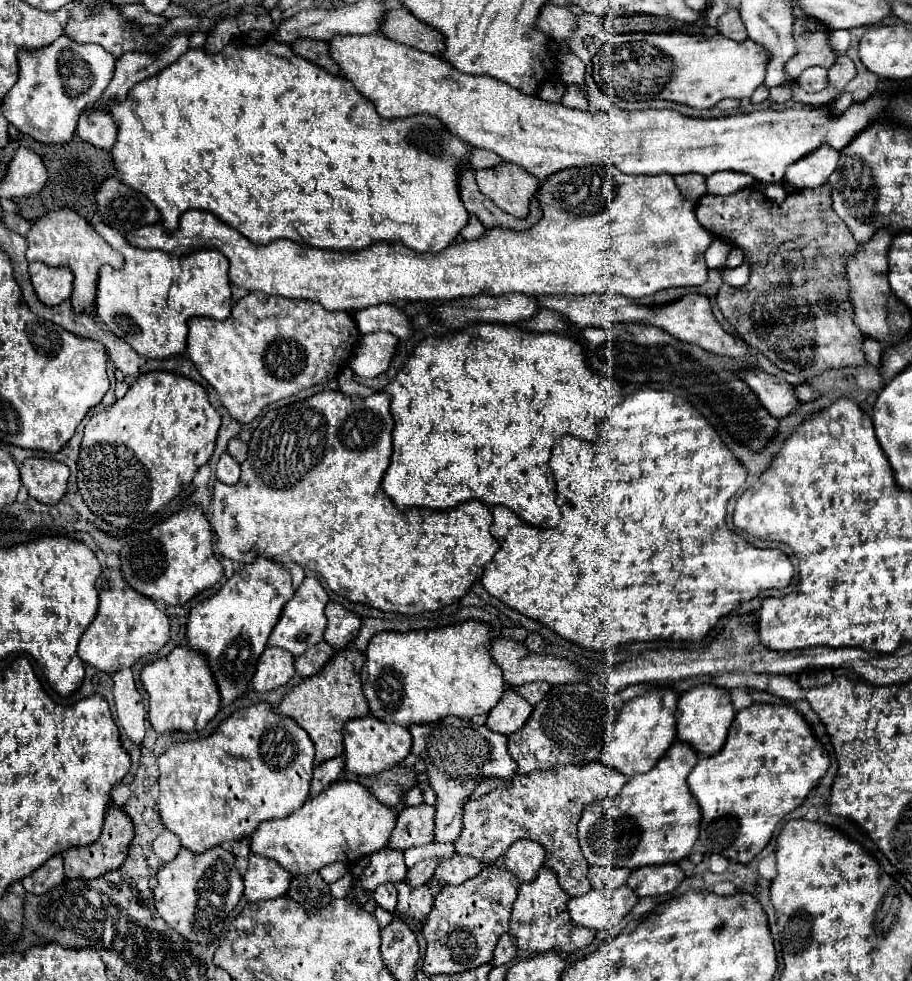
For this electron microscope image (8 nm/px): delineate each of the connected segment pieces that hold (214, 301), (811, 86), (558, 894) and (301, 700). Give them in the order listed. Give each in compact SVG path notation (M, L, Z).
M97 224L95 230L125 258L121 270L113 270L111 266L103 266L99 270L95 292L95 316L105 330L121 336L133 350L141 352L141 356L167 358L183 352L187 340L187 320L193 316L205 316L213 320L225 320L229 316L231 312L231 288L227 278L229 262L225 260L225 256L221 256L221 252L203 248L187 256L171 256L161 250L137 248L129 244L129 240L121 232L111 230L105 224Z
M807 68L803 70L803 74L797 78L797 84L805 90L805 92L821 92L827 86L827 70L825 68Z
M543 866L533 882L523 882L517 900L513 904L511 912L511 928L509 934L515 936L519 950L525 952L547 952L547 950L559 950L559 952L575 952L585 948L587 944L593 942L595 930L589 930L585 926L577 926L571 922L569 912L567 912L567 902L569 894L559 886L557 874Z
M345 648L343 652L335 652L329 664L323 666L321 672L315 676L305 678L297 684L289 694L285 694L283 702L279 704L277 712L287 714L305 728L309 738L315 744L315 766L329 758L343 756L343 726L351 718L361 718L369 714L369 702L363 694L361 684L361 668L365 664L365 654L359 650Z

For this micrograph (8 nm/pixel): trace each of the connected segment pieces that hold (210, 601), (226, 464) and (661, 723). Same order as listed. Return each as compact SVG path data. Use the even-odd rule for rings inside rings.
M255 556L251 564L243 564L223 588L191 608L187 622L187 644L193 650L207 654L213 676L219 684L221 706L231 704L241 696L253 678L257 660L267 646L267 638L279 620L279 614L295 588L291 584L289 570L275 558Z
M225 450L215 466L215 478L225 484L235 484L239 480L239 462Z
M655 686L655 688L647 690L645 694L625 702L611 734L603 742L599 758L609 768L613 768L625 776L649 772L657 764L657 760L669 750L669 746L675 742L675 736L677 736L677 730L675 730L677 700L679 700L679 696L673 688Z

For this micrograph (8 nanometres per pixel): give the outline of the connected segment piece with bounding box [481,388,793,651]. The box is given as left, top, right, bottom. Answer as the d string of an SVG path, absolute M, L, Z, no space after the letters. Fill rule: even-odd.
M635 390L633 394L625 396L623 402L611 410L607 418L599 422L601 440L587 442L573 436L561 436L553 450L551 450L551 470L557 482L557 500L561 508L561 522L555 528L535 528L525 524L517 514L513 514L505 506L493 506L491 516L491 532L499 542L497 556L485 566L483 572L483 586L485 590L499 598L509 608L543 622L551 630L555 630L559 636L589 648L589 650L611 651L618 649L621 644L627 642L646 642L653 640L703 640L707 632L715 626L715 622L735 610L741 602L751 600L761 590L767 588L785 588L793 578L793 564L789 556L781 550L771 548L755 548L749 544L741 534L733 532L727 526L727 502L745 483L747 472L743 464L735 458L735 454L723 444L717 430L705 420L705 416L699 414L699 410L689 404L687 400L677 400L675 394L667 390Z

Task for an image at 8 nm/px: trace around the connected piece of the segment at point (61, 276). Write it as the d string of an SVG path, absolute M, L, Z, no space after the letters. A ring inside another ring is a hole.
M43 262L29 264L31 284L39 296L39 300L47 306L61 304L71 298L73 292L73 272L67 266L47 266Z

